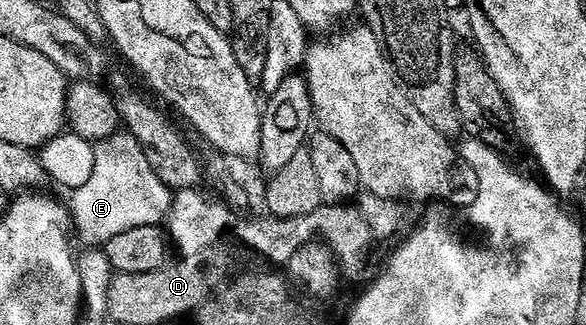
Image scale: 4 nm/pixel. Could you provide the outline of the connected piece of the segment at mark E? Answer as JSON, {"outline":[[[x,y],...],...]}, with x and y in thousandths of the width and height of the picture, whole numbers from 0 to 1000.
{"outline":[[[196,415],[176,431],[176,440],[166,455],[160,526],[157,526],[154,554],[140,575],[125,585],[119,646],[130,729],[131,738],[135,729],[135,751],[140,760],[183,757],[196,723],[208,720],[220,695],[254,683],[261,671],[256,665],[263,655],[282,658],[295,631],[295,585],[287,582],[253,498],[222,495],[212,483],[212,446],[203,428],[205,422]]]}

